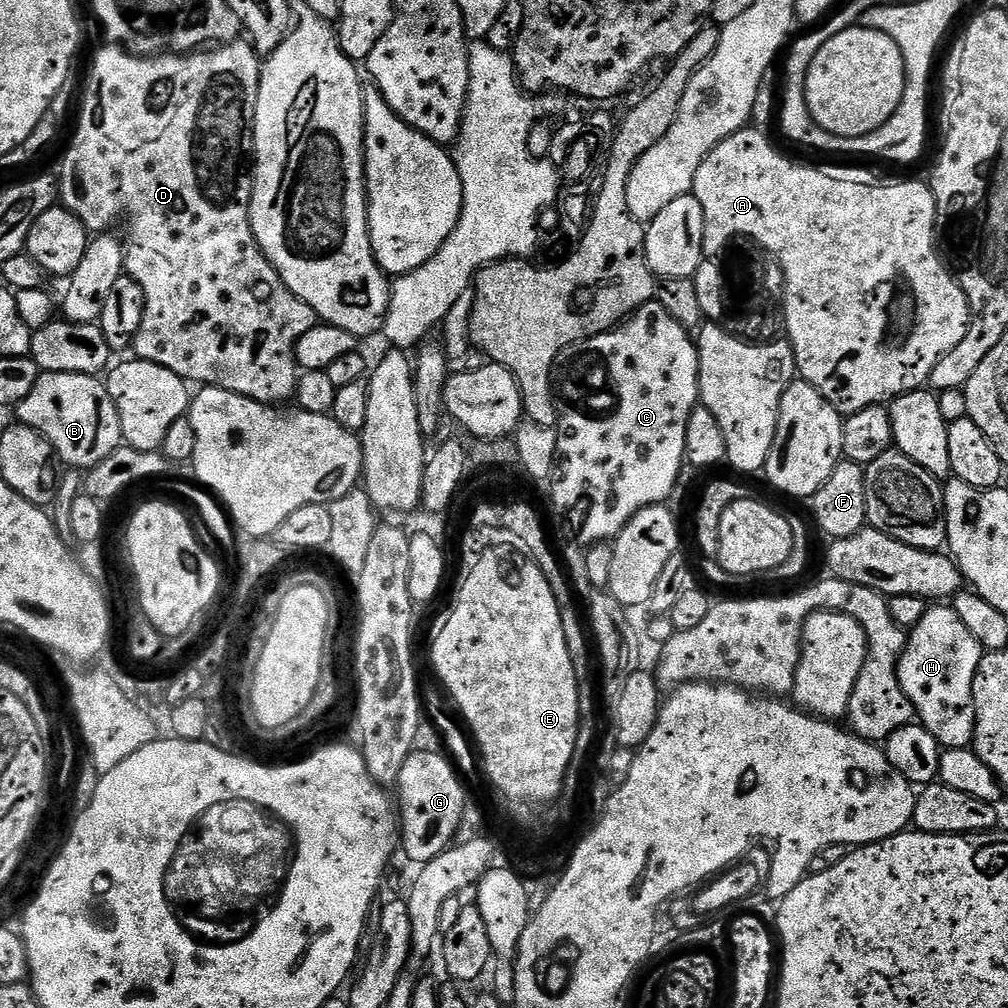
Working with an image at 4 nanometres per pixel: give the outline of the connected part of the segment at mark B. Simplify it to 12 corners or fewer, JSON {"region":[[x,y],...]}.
{"region":[[41,372],[15,419],[61,465],[98,466],[121,447],[107,383]]}

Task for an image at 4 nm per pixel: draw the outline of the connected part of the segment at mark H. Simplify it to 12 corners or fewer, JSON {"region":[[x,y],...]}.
{"region":[[932,606],[896,665],[919,723],[945,749],[976,735],[980,643]]}

